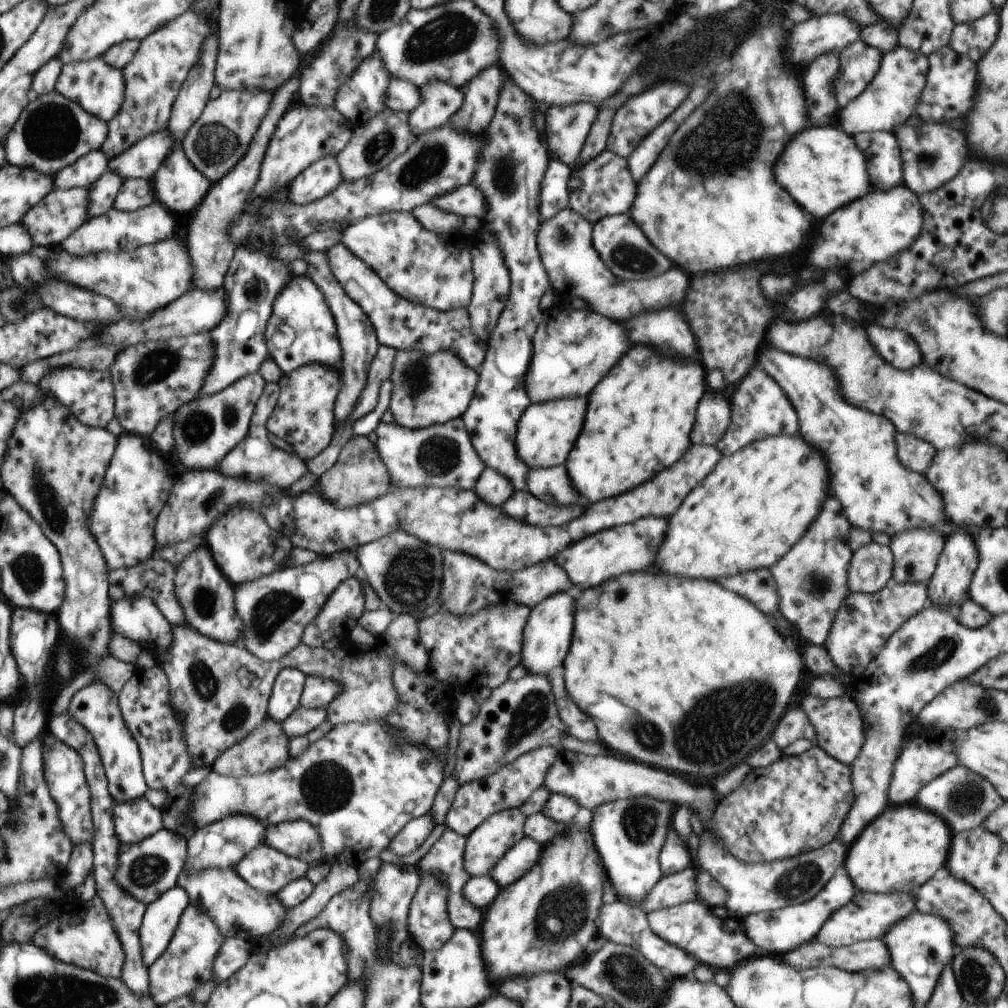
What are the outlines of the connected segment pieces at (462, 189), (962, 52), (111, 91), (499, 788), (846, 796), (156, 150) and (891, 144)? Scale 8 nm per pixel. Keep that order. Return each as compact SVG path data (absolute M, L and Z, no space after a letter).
M470 183L466 186L459 186L448 194L433 198L430 204L444 212L460 215L464 218L481 218L482 215L487 213L483 192L470 186Z
M994 10L978 20L955 24L948 46L958 56L978 62L982 58L982 50L988 52L998 36L998 14L998 11Z
M103 57L79 63L63 64L55 84L55 91L81 105L87 113L99 117L104 122L114 119L122 110L125 102L122 70L109 65Z
M552 745L532 749L519 756L514 762L503 766L498 772L460 786L450 810L445 814L444 824L456 834L467 837L494 813L520 808L536 789L543 786L545 774L555 761L558 751L559 748Z
M815 744L802 754L782 756L766 768L752 770L738 790L719 800L709 827L738 860L745 863L779 861L820 848L838 838L842 820L853 802L851 766L832 758Z
M167 128L154 135L148 135L122 155L109 159L108 170L119 173L123 181L146 179L151 182L160 164L170 154L173 144Z
M862 132L854 136L854 142L876 168L868 170L868 178L876 190L892 190L902 182L901 152L892 132Z

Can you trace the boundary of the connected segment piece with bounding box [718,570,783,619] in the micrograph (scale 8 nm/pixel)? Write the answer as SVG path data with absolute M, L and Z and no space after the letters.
M750 570L746 574L718 578L718 584L748 598L756 608L771 619L783 618L779 607L777 584L770 570Z

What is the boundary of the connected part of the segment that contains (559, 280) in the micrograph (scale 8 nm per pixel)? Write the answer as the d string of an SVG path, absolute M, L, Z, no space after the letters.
M569 206L540 223L537 230L538 254L548 275L549 286L557 294L570 293L573 299L586 300L598 314L610 320L628 320L638 312L660 306L678 306L684 300L688 278L680 270L670 270L644 282L622 284L622 280L608 272L609 268L593 247L592 231L593 223Z

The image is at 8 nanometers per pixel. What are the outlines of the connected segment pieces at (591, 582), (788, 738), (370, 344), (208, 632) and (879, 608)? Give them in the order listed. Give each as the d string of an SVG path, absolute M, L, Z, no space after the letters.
M654 516L640 518L632 524L616 526L610 530L602 530L594 536L588 536L588 538L576 542L574 546L570 546L568 550L564 550L554 560L568 572L570 580L576 586L580 586L582 590L594 588L594 586L602 584L604 580L616 578L624 572L640 572L640 570L652 568L656 554L664 542L666 530L668 530L666 518L654 518Z
M788 708L780 724L776 726L774 734L770 736L781 750L787 748L797 740L806 739L808 742L815 743L816 733L808 715L800 708Z
M306 253L305 256L302 259L306 259L309 262L309 267L306 272L306 275L308 275L315 283L316 286L320 289L320 292L323 292L324 298L327 300L328 306L330 307L330 310L332 311L332 314L334 315L336 324L337 324L337 331L339 334L339 345L341 346L341 389L339 390L335 407L334 407L334 416L335 416L335 432L336 427L338 427L343 421L345 421L350 414L352 414L352 410L354 410L354 406L356 406L356 402L358 402L358 398L360 398L360 392L365 389L366 383L367 383L367 376L369 373L369 368L372 362L372 359L374 358L374 355L376 354L376 348L378 348L378 340L376 340L376 332L374 332L374 328L372 328L372 324L370 324L370 319L368 318L368 315L356 304L355 300L352 300L344 291L343 288L340 286L340 284L337 283L337 280L333 278L332 271L330 270L330 267L327 263L327 256L325 253Z
M198 548L192 556L188 556L175 576L176 592L180 604L186 612L189 624L199 633L212 640L234 645L240 640L245 627L243 618L234 610L234 588L224 578L223 571L218 570L210 552L206 548Z
M892 578L880 592L848 593L835 614L823 647L838 668L852 676L860 676L880 652L880 648L886 644L890 634L894 634L909 618L918 614L928 604L926 583L900 584Z

